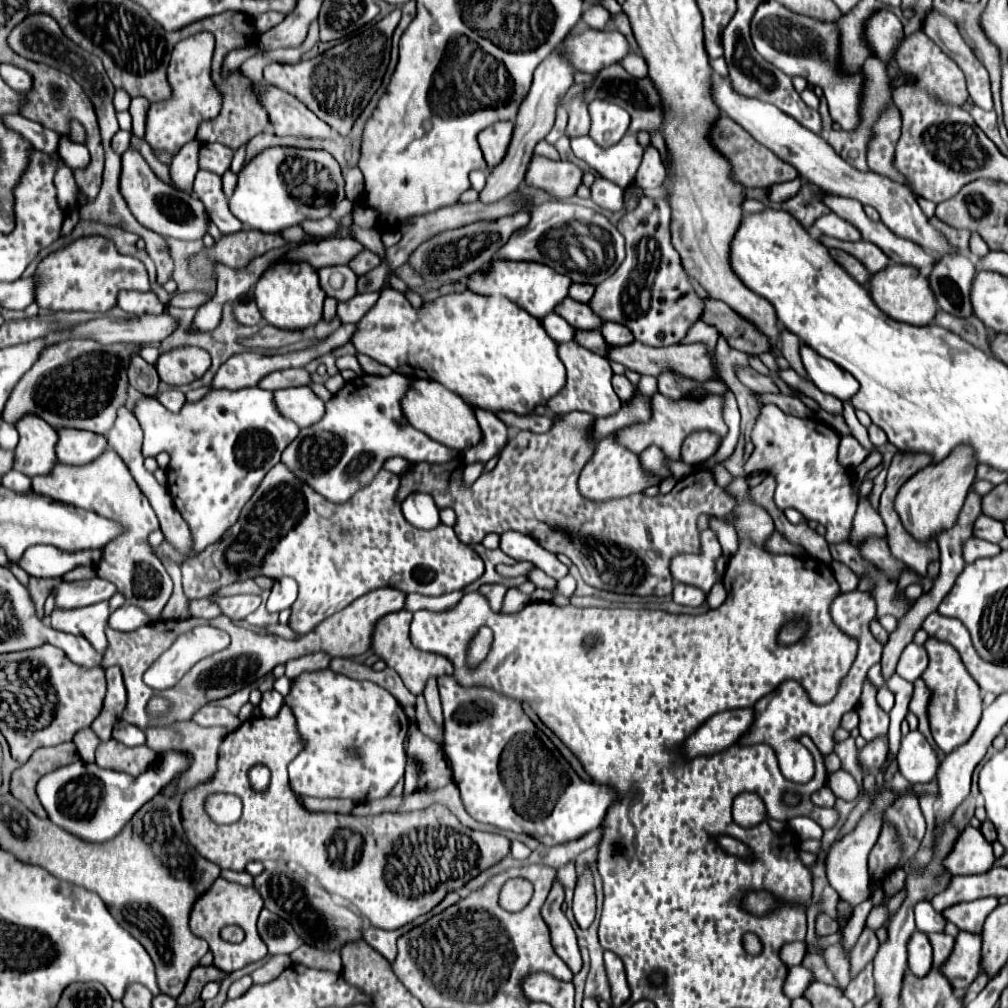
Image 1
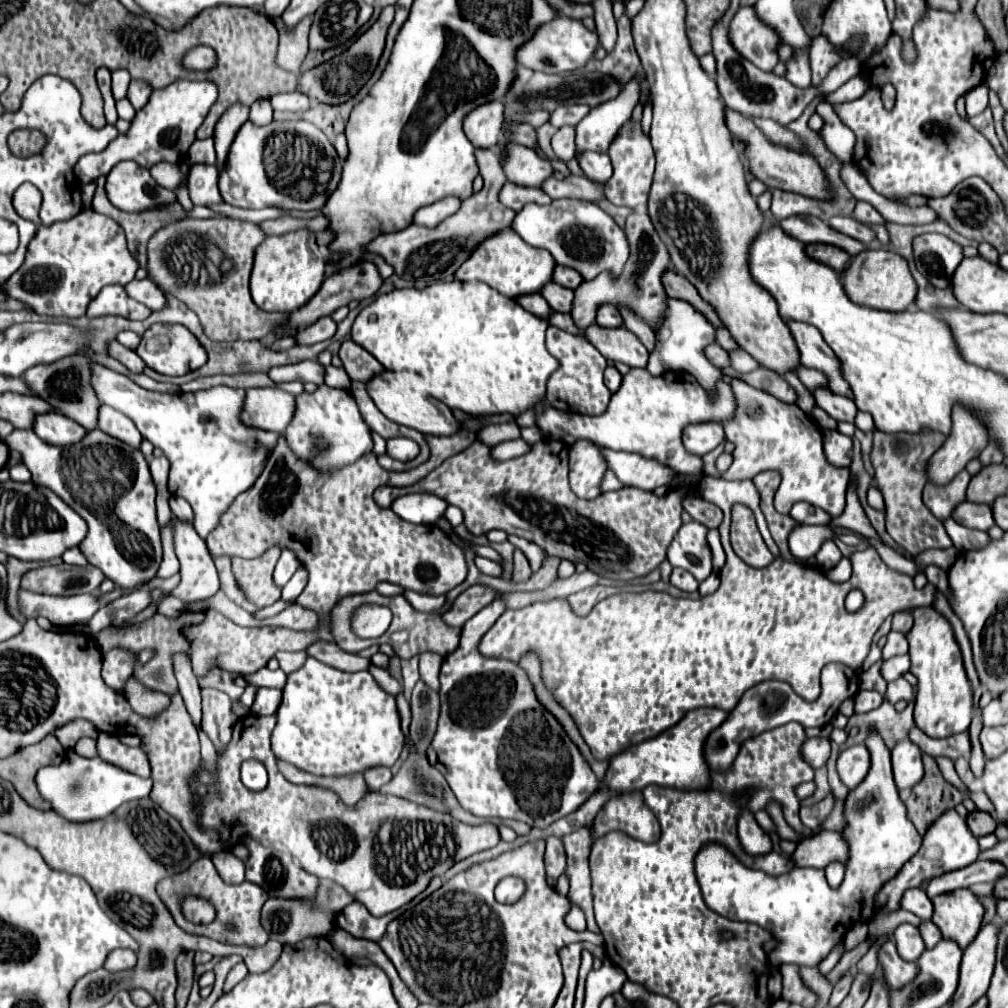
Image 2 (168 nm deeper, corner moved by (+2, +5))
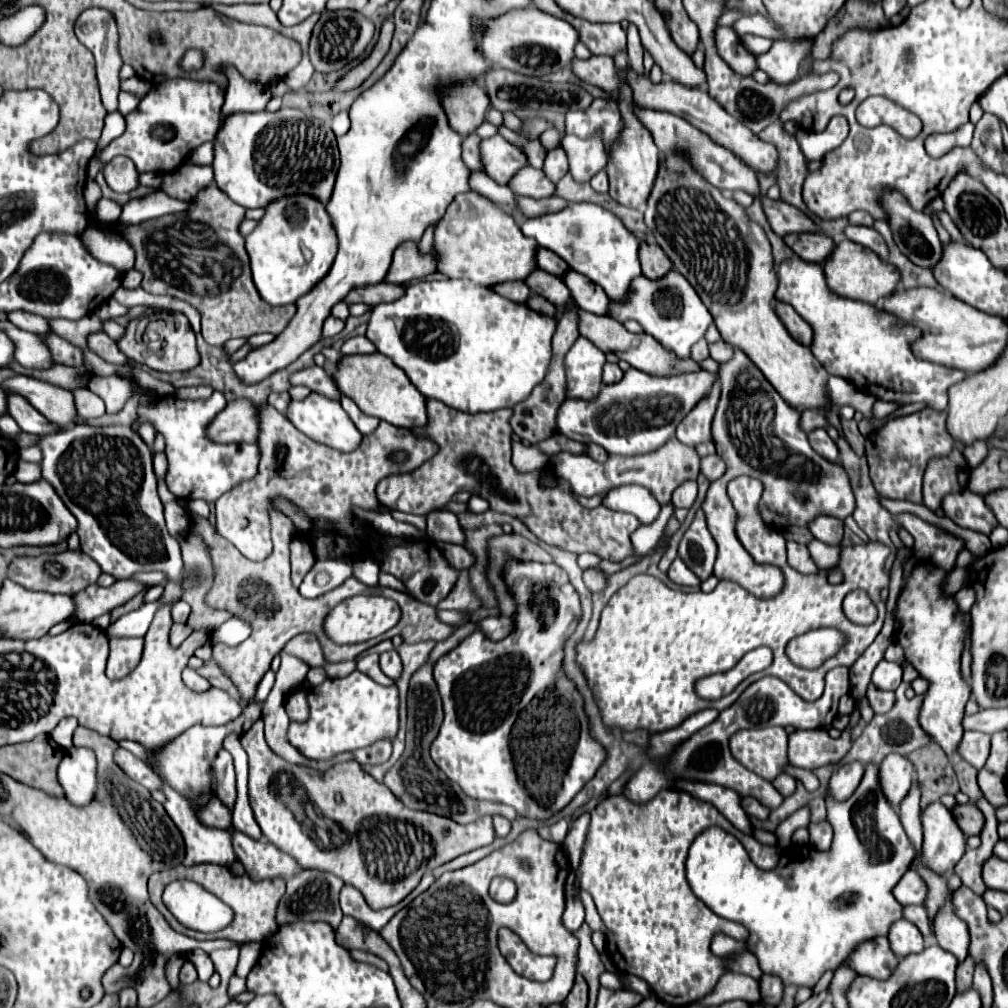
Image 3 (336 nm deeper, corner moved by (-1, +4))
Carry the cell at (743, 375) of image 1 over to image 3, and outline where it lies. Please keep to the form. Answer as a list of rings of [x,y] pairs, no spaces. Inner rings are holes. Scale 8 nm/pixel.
[[[700,339],[694,347],[692,347],[692,359],[694,361],[704,361],[704,359],[708,359],[710,357],[710,351],[708,351],[708,343],[706,343],[706,339]]]

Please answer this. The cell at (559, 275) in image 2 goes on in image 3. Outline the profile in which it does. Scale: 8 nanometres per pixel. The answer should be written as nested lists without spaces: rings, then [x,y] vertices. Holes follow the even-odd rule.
[[[538,249],[538,255],[536,255],[536,261],[538,261],[538,267],[546,273],[552,273],[556,277],[564,277],[564,273],[568,273],[568,265],[566,261],[560,261],[560,257],[556,257],[556,253],[548,251],[548,249]]]

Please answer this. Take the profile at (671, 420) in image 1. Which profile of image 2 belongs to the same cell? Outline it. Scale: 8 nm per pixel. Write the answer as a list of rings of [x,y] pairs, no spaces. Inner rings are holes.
[[[637,368],[623,376],[621,388],[611,396],[611,402],[603,414],[585,416],[547,406],[541,420],[537,420],[537,426],[545,438],[559,440],[567,446],[577,440],[589,440],[601,448],[653,458],[679,474],[699,474],[703,472],[703,462],[699,456],[689,454],[683,448],[681,430],[693,422],[721,422],[733,416],[735,404],[729,384],[719,380],[715,384],[715,394],[717,398],[713,400],[709,392],[687,372],[665,372],[661,376],[651,376],[647,370]]]

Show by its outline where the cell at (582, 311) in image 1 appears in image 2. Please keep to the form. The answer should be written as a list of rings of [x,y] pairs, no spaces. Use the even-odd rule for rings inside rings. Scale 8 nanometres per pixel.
[[[547,282],[541,292],[539,292],[553,310],[557,312],[569,312],[571,308],[571,302],[573,302],[573,290],[565,288],[565,286],[559,286],[555,282]]]

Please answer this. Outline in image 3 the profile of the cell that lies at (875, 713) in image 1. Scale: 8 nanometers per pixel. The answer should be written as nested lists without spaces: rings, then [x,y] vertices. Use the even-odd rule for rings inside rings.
[[[870,763],[866,765],[862,783],[852,797],[846,801],[836,801],[832,797],[826,799],[828,821],[834,823],[834,843],[830,851],[790,845],[782,851],[776,869],[762,871],[752,865],[742,843],[720,827],[706,829],[690,847],[686,869],[690,867],[690,887],[694,895],[702,899],[716,915],[742,923],[750,931],[748,949],[758,957],[760,969],[764,973],[780,975],[784,985],[794,983],[812,987],[824,971],[836,969],[860,943],[886,935],[890,925],[902,917],[902,905],[894,899],[892,889],[910,869],[916,849],[912,849],[898,813],[892,809],[892,805],[888,805],[888,799],[880,789],[878,773],[878,765]]]

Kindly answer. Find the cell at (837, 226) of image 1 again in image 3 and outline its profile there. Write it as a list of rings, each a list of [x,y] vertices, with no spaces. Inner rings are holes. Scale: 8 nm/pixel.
[[[848,225],[848,227],[844,229],[844,235],[846,235],[850,241],[854,241],[854,243],[860,243],[860,245],[872,249],[874,253],[878,253],[878,255],[886,261],[886,257],[888,257],[888,247],[886,247],[882,235],[880,235],[876,229],[872,229],[872,227],[862,227],[862,225]]]

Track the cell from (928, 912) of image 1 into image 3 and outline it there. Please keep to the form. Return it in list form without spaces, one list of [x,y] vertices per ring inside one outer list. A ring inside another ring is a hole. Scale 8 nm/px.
[[[912,869],[894,887],[894,897],[900,905],[920,905],[920,907],[924,907],[926,893],[928,893],[928,889],[924,885],[924,879],[918,873],[914,873]]]

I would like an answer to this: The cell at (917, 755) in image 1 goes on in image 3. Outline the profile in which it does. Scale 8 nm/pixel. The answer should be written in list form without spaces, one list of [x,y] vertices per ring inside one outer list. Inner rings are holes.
[[[892,753],[880,763],[880,785],[894,809],[898,809],[904,795],[908,795],[914,783],[916,767],[910,763],[908,757]]]

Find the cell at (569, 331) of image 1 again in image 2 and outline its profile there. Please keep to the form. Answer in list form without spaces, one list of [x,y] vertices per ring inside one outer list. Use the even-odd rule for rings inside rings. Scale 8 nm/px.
[[[523,294],[523,296],[517,296],[515,298],[515,302],[519,304],[519,306],[523,306],[527,312],[531,312],[531,314],[535,314],[535,316],[541,316],[541,318],[547,318],[547,314],[551,312],[551,308],[549,308],[549,304],[545,302],[545,298],[541,296],[541,294]]]

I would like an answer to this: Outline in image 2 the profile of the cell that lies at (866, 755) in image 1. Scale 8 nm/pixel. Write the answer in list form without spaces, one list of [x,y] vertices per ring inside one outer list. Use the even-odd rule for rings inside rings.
[[[851,746],[839,754],[837,774],[847,788],[855,788],[869,772],[869,752],[865,746]]]

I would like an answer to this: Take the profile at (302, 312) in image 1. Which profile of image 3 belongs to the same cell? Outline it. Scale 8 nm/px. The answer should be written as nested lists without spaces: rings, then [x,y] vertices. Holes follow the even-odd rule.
[[[294,195],[266,207],[260,225],[246,237],[246,251],[250,255],[252,277],[260,297],[268,305],[280,307],[296,303],[326,277],[334,263],[338,241],[326,207],[308,195]]]

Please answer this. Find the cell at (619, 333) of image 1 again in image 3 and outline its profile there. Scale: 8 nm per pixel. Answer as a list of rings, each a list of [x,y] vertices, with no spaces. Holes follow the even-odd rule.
[[[568,271],[562,281],[566,283],[566,287],[570,289],[572,293],[572,299],[574,303],[584,309],[584,311],[590,311],[594,315],[608,315],[608,305],[610,305],[610,299],[608,295],[604,293],[604,289],[600,289],[600,285],[594,285],[592,281],[588,281],[584,275],[576,273],[576,271]]]

